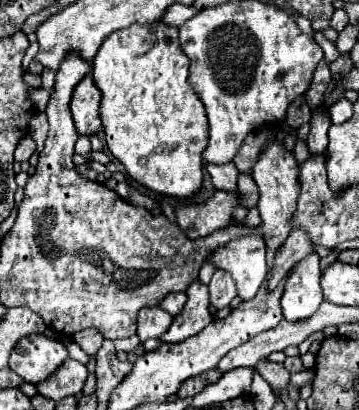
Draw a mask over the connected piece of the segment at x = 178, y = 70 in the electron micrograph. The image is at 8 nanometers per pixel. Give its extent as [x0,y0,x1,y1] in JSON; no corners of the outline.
[92,21,208,199]

